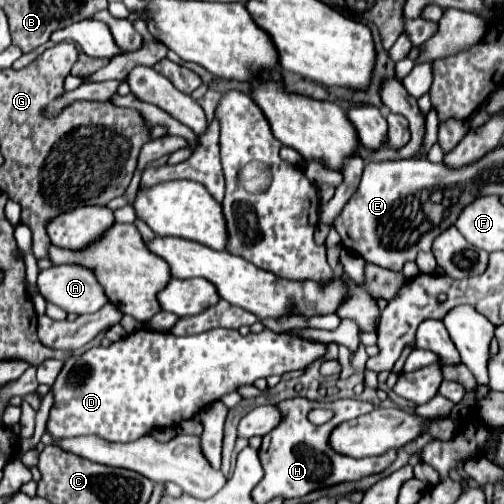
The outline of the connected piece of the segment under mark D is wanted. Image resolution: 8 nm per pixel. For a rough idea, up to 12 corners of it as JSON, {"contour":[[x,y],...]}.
{"contour":[[136,330],[64,362],[48,432],[132,442],[258,378],[296,334]]}

